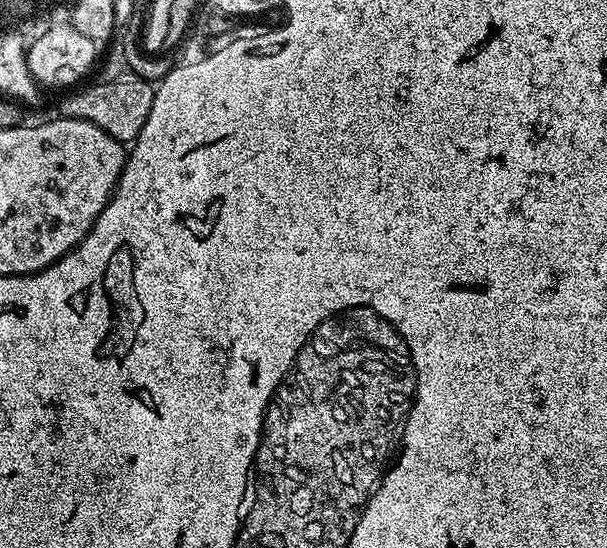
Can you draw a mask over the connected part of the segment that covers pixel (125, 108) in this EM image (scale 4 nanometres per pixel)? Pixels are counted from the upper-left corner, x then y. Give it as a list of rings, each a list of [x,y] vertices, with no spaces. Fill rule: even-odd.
[[[126,77],[106,83],[97,81],[94,87],[86,91],[74,90],[61,103],[60,114],[66,119],[82,119],[91,125],[99,125],[103,133],[111,133],[122,145],[132,144],[137,135],[147,125],[147,113],[151,113],[151,101],[155,90],[154,84],[147,79]]]

